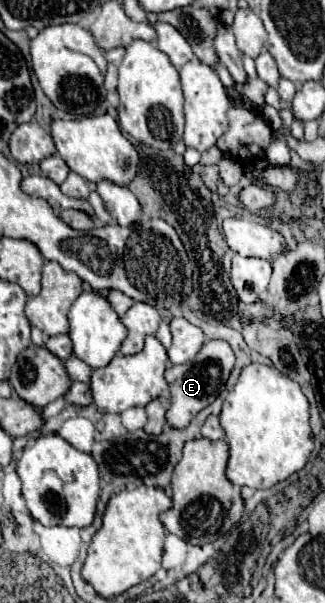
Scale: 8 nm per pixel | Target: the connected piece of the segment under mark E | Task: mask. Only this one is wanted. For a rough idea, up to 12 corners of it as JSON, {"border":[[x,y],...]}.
{"border":[[209,340],[165,372],[167,422],[185,428],[219,396],[235,354]]}

